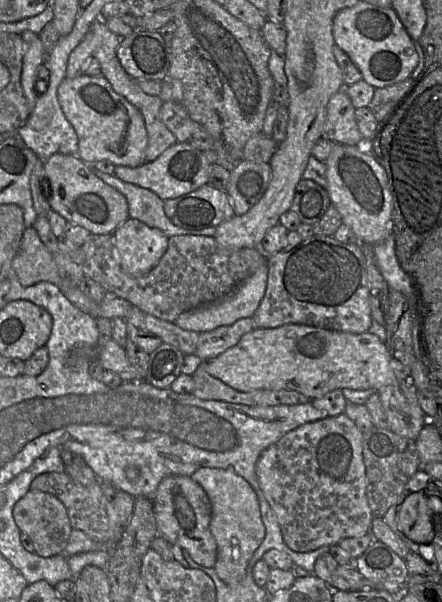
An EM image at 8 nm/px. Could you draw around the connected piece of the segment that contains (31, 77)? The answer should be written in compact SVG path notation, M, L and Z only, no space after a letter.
M25 31L20 36L26 45L26 52L23 56L21 85L31 114L38 99L34 91L34 82L39 66L46 60L46 51L37 34Z

